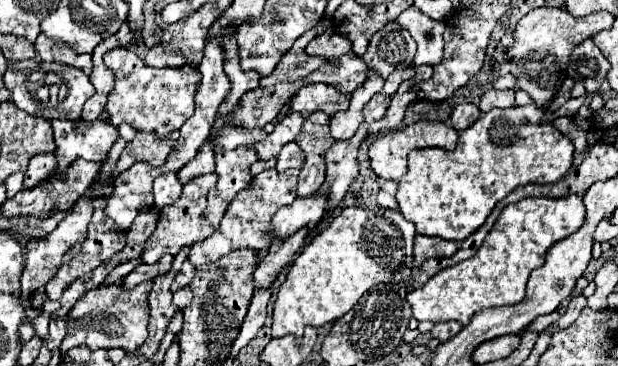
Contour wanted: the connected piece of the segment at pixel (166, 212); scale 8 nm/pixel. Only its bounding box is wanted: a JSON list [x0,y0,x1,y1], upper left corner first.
[143,173,217,263]

